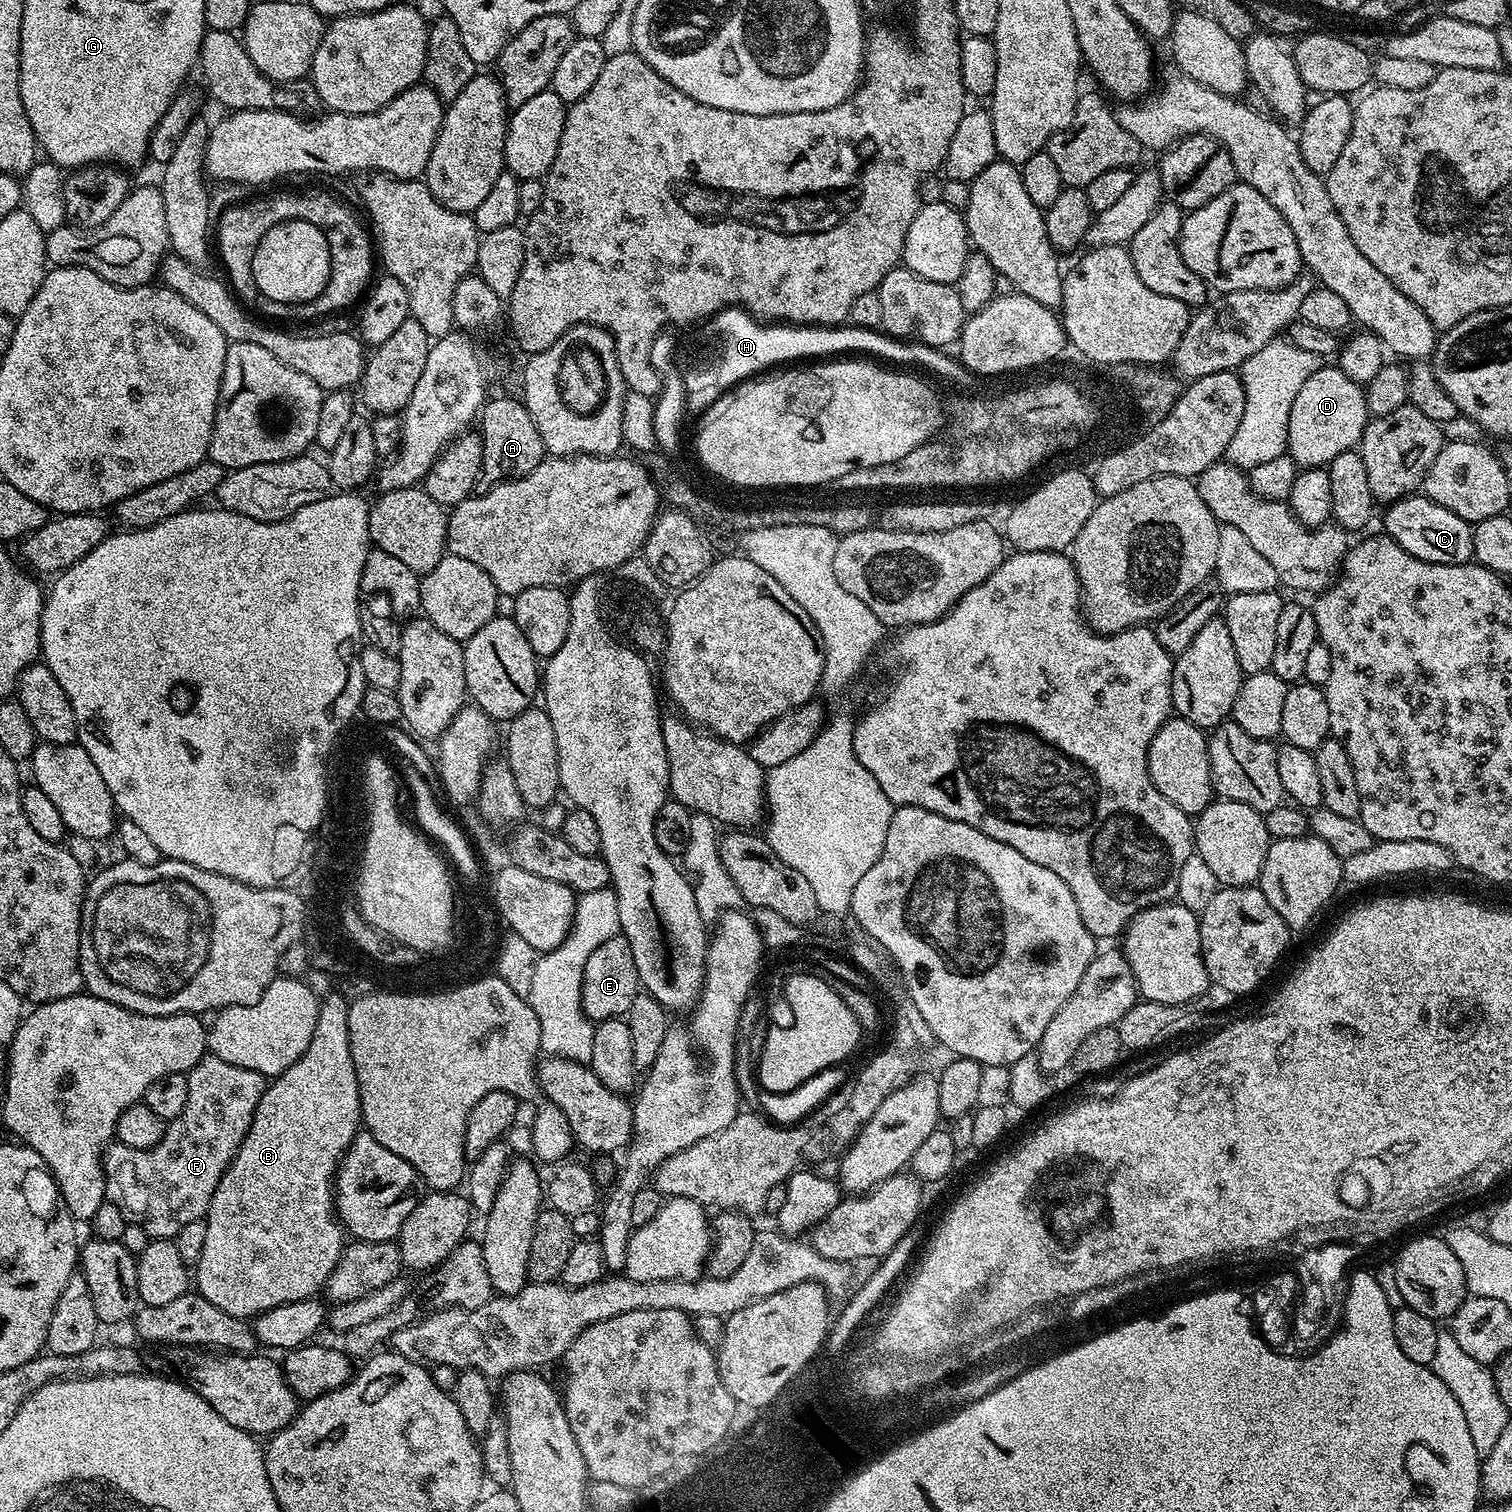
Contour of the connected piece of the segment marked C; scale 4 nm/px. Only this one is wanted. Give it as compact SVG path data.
M1423 494L1403 496L1393 504L1387 505L1383 511L1383 531L1416 558L1435 564L1466 564L1473 559L1473 525L1467 520L1458 518L1458 514L1438 506L1427 496Z

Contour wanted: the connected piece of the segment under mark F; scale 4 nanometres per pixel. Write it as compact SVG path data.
M205 1054L186 1075L190 1086L186 1110L182 1110L178 1118L165 1123L158 1146L134 1150L125 1144L113 1142L102 1152L106 1200L121 1211L127 1223L142 1226L148 1237L157 1240L171 1240L176 1237L178 1230L182 1230L182 1226L207 1217L214 1190L218 1190L222 1174L226 1174L230 1162L238 1154L266 1087L266 1078L262 1073L222 1062L222 1058L211 1054Z

